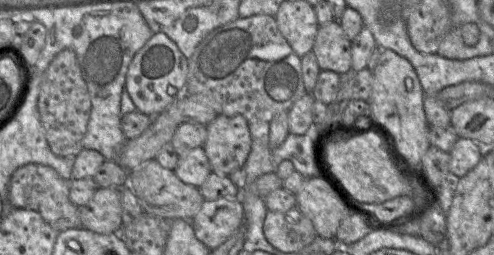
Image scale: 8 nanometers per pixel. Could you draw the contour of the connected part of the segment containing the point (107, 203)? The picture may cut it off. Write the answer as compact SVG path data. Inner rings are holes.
M98 188L92 199L78 208L82 228L98 234L119 234L122 227L120 188Z

